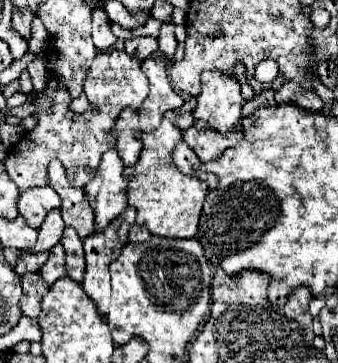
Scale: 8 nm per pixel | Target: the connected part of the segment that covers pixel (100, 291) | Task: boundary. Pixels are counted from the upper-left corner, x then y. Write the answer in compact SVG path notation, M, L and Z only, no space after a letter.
M120 218L112 220L112 224L106 226L102 232L92 232L84 240L86 274L82 286L86 294L96 302L100 314L106 314L110 304L108 264L114 258L118 258L120 250L124 248L124 242L118 238L118 226L120 226Z

